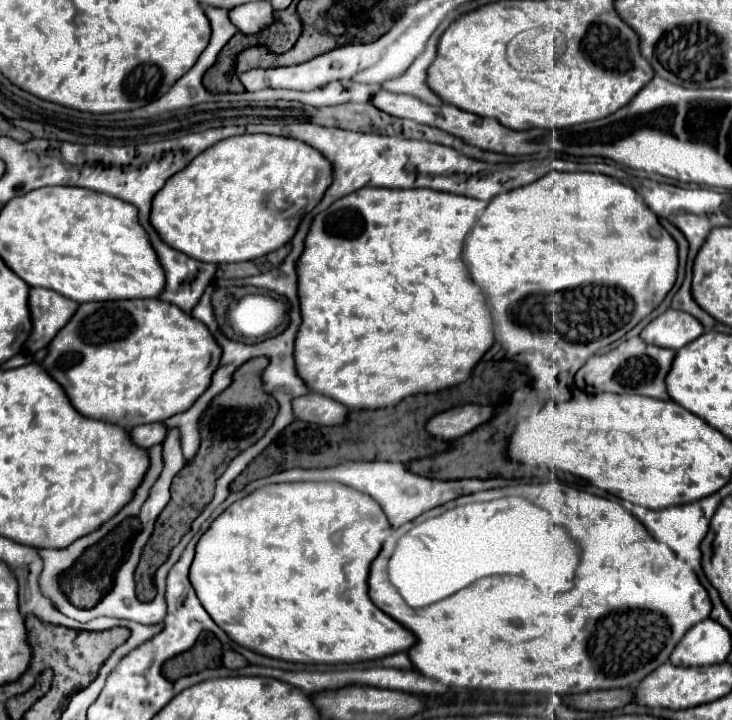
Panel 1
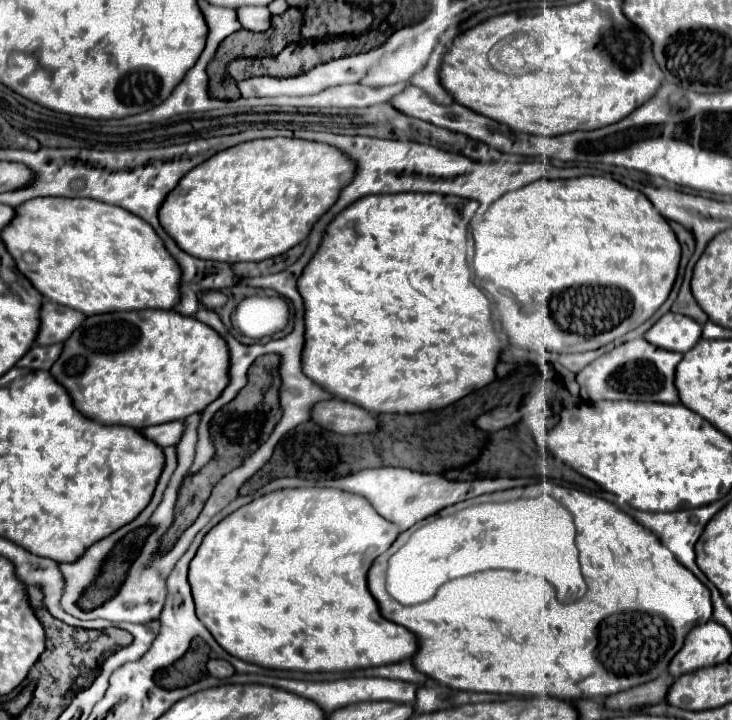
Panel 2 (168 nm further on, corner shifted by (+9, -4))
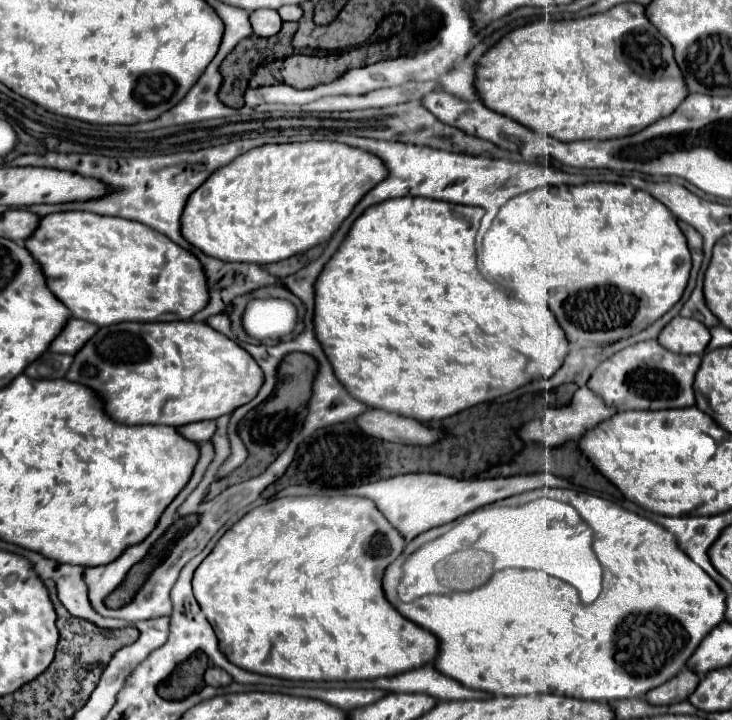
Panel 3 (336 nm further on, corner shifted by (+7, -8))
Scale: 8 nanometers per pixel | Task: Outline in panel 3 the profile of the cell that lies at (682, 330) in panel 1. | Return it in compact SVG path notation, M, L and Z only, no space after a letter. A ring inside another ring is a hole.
M676 316L662 328L658 342L674 354L704 354L710 342L710 332L694 318Z

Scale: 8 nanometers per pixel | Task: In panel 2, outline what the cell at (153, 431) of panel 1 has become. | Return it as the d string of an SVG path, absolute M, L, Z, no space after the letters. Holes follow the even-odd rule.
M182 420L176 422L166 422L166 424L158 424L158 426L150 426L144 432L144 436L148 436L152 442L156 442L158 446L176 446L182 438L186 430L186 424L182 424Z

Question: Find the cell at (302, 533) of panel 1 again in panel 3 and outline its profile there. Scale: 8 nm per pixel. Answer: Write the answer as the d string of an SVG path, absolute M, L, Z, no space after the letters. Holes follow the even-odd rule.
M288 496L262 504L238 520L216 544L216 548L206 556L206 560L196 568L192 586L194 598L198 600L202 612L218 632L220 650L232 664L246 668L256 674L286 678L286 680L372 680L378 676L394 676L406 672L406 668L418 668L418 664L428 664L436 658L438 640L428 630L416 626L414 622L400 616L382 592L384 568L402 554L406 540L402 534L380 514L370 498L358 496Z

